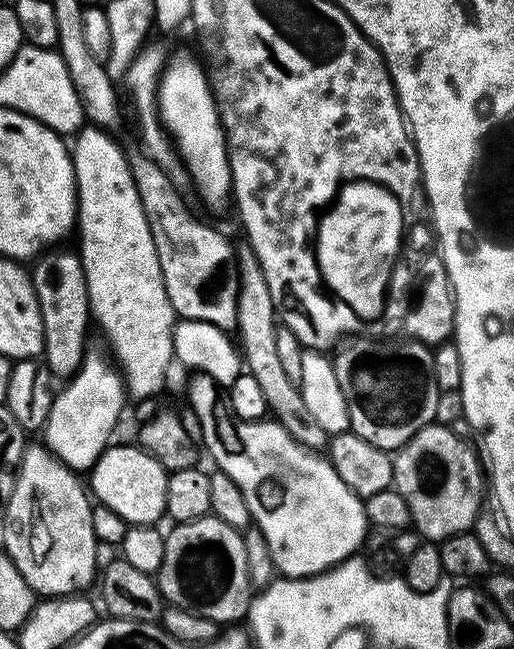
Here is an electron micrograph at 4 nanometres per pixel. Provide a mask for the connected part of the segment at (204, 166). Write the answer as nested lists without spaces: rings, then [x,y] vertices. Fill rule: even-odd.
[[[173,55],[164,65],[156,106],[161,125],[166,129],[182,164],[188,167],[200,196],[208,204],[220,204],[232,191],[232,171],[228,165],[228,142],[220,123],[220,110],[212,94],[212,85],[201,61],[192,56]]]

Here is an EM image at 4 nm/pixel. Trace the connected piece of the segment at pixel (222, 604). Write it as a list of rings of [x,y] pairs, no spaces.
[[[209,514],[198,518],[197,520],[191,520],[185,524],[176,524],[173,527],[173,532],[170,531],[164,537],[164,553],[162,554],[162,566],[158,573],[158,587],[160,595],[171,607],[181,608],[182,610],[190,610],[194,614],[198,614],[202,618],[210,618],[216,624],[221,626],[232,626],[237,622],[243,621],[248,614],[248,608],[252,604],[252,597],[254,595],[254,587],[251,582],[250,570],[247,569],[246,562],[246,546],[244,545],[244,537],[241,529],[235,528],[233,525],[228,525],[225,521],[222,521],[216,515]]]

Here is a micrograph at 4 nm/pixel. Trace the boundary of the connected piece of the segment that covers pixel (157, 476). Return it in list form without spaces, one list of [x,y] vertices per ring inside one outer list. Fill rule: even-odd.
[[[109,446],[90,470],[90,492],[99,503],[106,505],[114,514],[127,520],[129,525],[157,523],[159,516],[165,515],[166,482],[168,472],[149,453],[139,446],[115,448]]]

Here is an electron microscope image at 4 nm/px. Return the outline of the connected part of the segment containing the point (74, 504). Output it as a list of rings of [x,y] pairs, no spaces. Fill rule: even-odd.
[[[29,443],[24,450],[24,457],[16,474],[16,485],[8,499],[8,507],[3,509],[4,544],[3,551],[18,566],[22,578],[32,587],[32,591],[40,598],[58,596],[75,596],[83,593],[84,588],[93,587],[98,576],[96,550],[98,541],[94,534],[92,521],[93,501],[86,491],[79,475],[68,468],[43,443]]]

